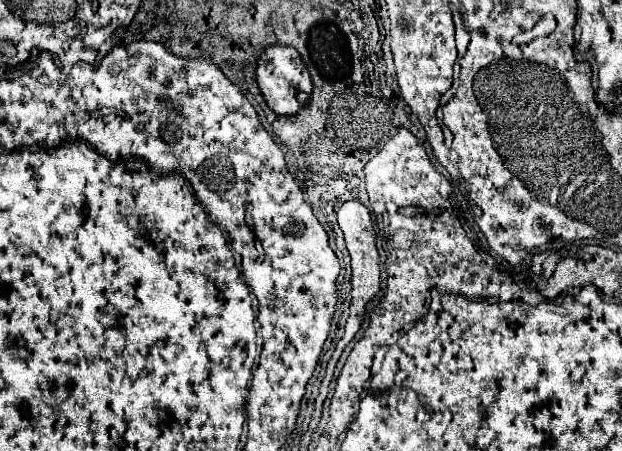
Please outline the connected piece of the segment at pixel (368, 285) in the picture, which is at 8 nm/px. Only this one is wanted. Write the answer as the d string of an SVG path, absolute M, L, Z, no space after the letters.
M349 200L345 202L339 212L337 212L337 218L339 218L339 226L345 234L345 246L351 254L351 270L353 270L353 300L351 300L351 314L347 318L347 326L345 326L345 334L343 338L339 340L337 348L345 348L353 336L357 334L357 330L361 328L361 322L365 318L365 306L377 296L379 288L381 288L381 272L379 272L379 252L377 252L377 246L375 246L375 230L373 230L373 222L371 222L371 216L369 216L369 210L357 202L357 200Z

